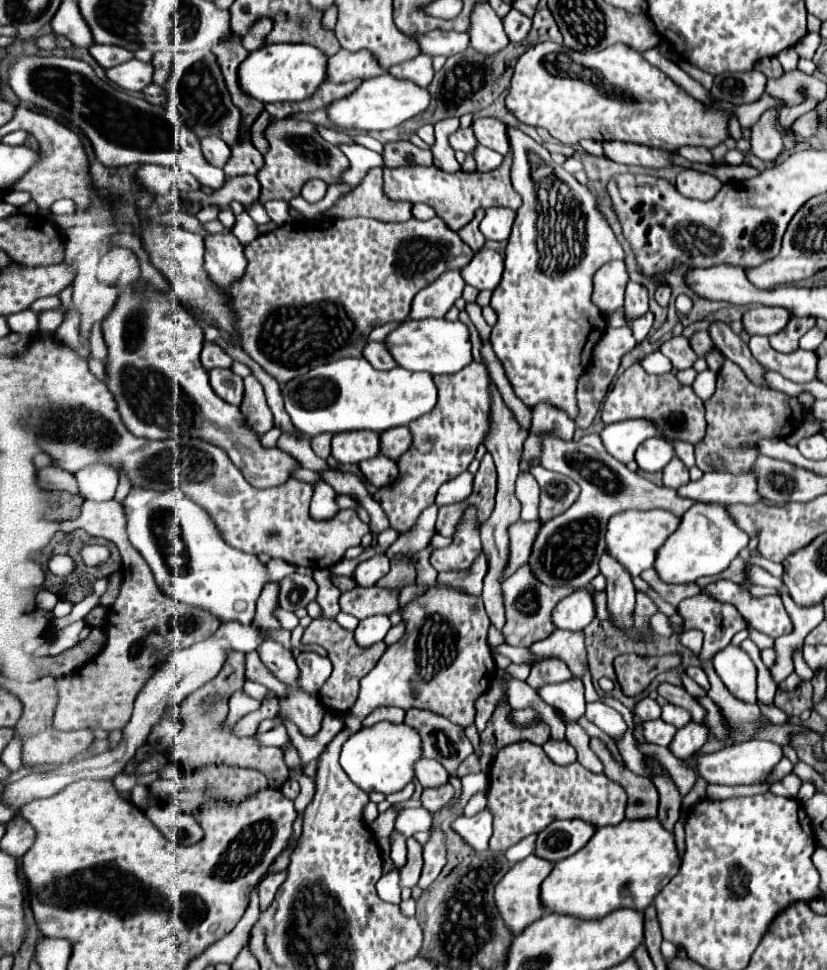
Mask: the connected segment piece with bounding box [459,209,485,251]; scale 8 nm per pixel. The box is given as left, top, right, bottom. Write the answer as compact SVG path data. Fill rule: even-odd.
M477 209L475 211L475 217L473 217L473 223L469 223L469 227L463 227L459 231L459 237L473 249L473 251L479 251L483 245L485 245L485 237L483 233L479 231L479 221L483 219L483 209Z

